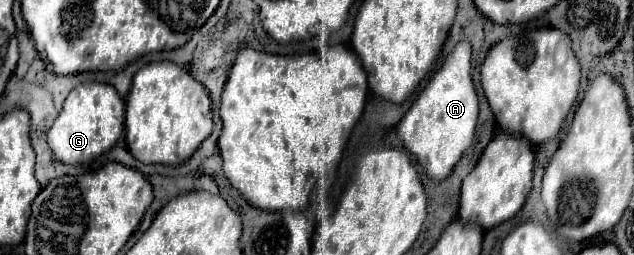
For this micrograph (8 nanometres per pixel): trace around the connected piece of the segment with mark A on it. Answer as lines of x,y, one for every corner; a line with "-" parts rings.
461,40
443,60
443,64
433,72
423,92
417,96
407,114
397,124
399,140
411,154
417,156
427,176
433,180
447,178
453,166
459,162
463,150
469,148
473,140
479,102
469,72
471,72
471,44
467,44
467,40

